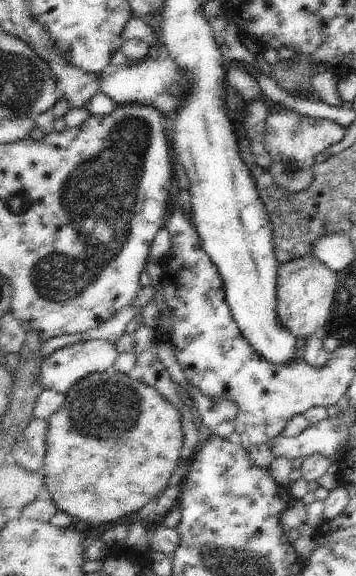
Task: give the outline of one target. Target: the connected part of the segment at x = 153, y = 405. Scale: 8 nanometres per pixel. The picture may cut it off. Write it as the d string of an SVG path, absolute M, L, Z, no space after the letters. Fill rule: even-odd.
M111 371L91 374L77 382L68 394L65 406L50 418L45 462L46 486L59 510L97 526L137 514L155 498L159 499L167 490L175 470L181 469L187 442L183 414L175 402L171 402L157 386L123 372L113 374Z

